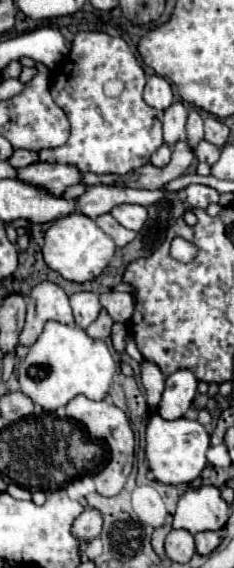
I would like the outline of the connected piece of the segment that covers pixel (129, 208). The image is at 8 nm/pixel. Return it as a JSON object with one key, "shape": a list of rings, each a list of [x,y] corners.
{"shape":[[[119,204],[115,208],[111,208],[109,212],[121,226],[133,230],[133,232],[139,232],[139,228],[145,224],[147,220],[147,210],[145,206],[139,206],[139,204]]]}

